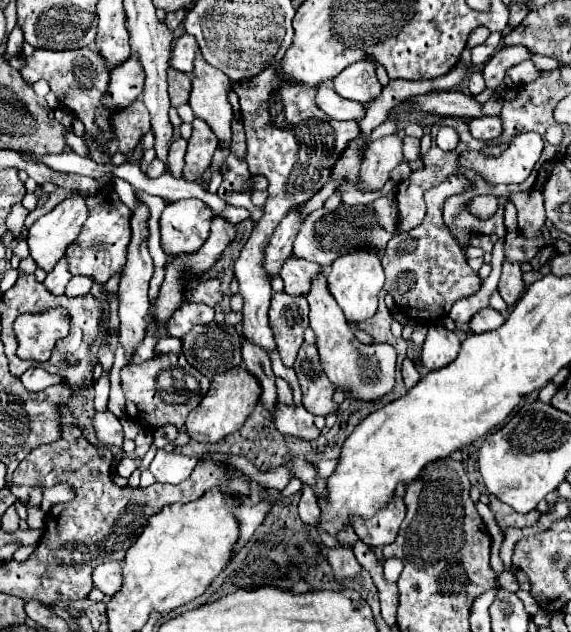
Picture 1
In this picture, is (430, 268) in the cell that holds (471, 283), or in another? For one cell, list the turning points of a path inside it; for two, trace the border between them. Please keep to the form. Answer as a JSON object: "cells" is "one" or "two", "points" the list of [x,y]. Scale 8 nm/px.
{"cells":"one","points":[[444,293]]}

